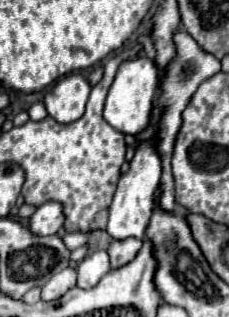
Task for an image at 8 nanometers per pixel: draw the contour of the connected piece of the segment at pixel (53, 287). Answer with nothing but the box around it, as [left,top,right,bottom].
[41,267,77,301]

